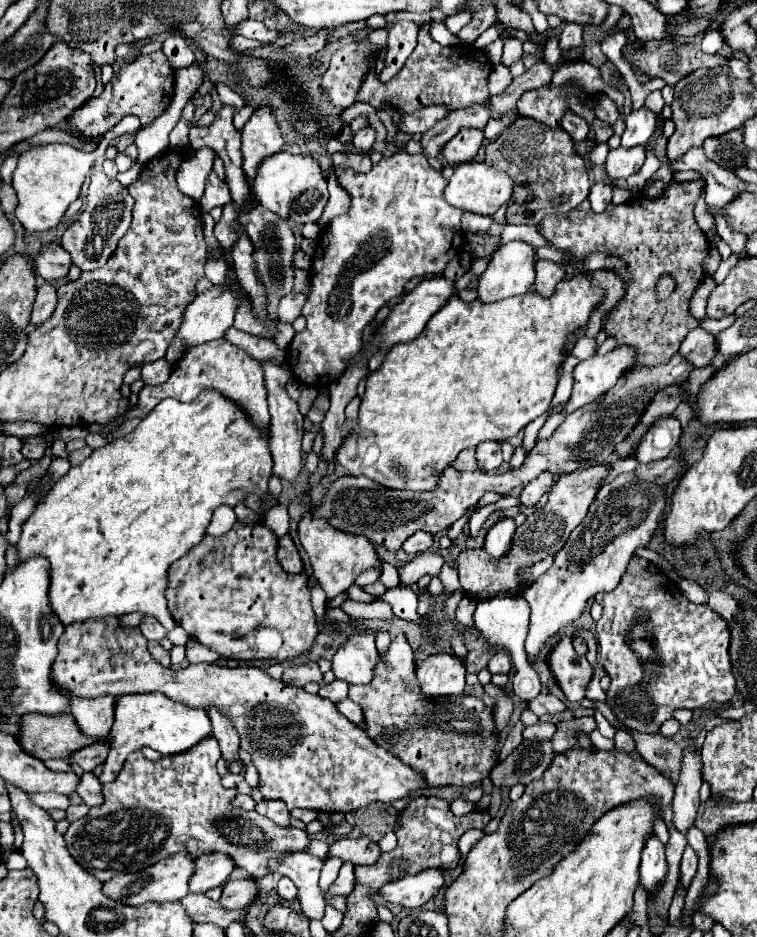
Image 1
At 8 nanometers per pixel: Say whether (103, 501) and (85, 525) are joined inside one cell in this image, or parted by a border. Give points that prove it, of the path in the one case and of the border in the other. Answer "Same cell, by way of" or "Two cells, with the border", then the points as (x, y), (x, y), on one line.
Same cell, by way of (92, 514)

